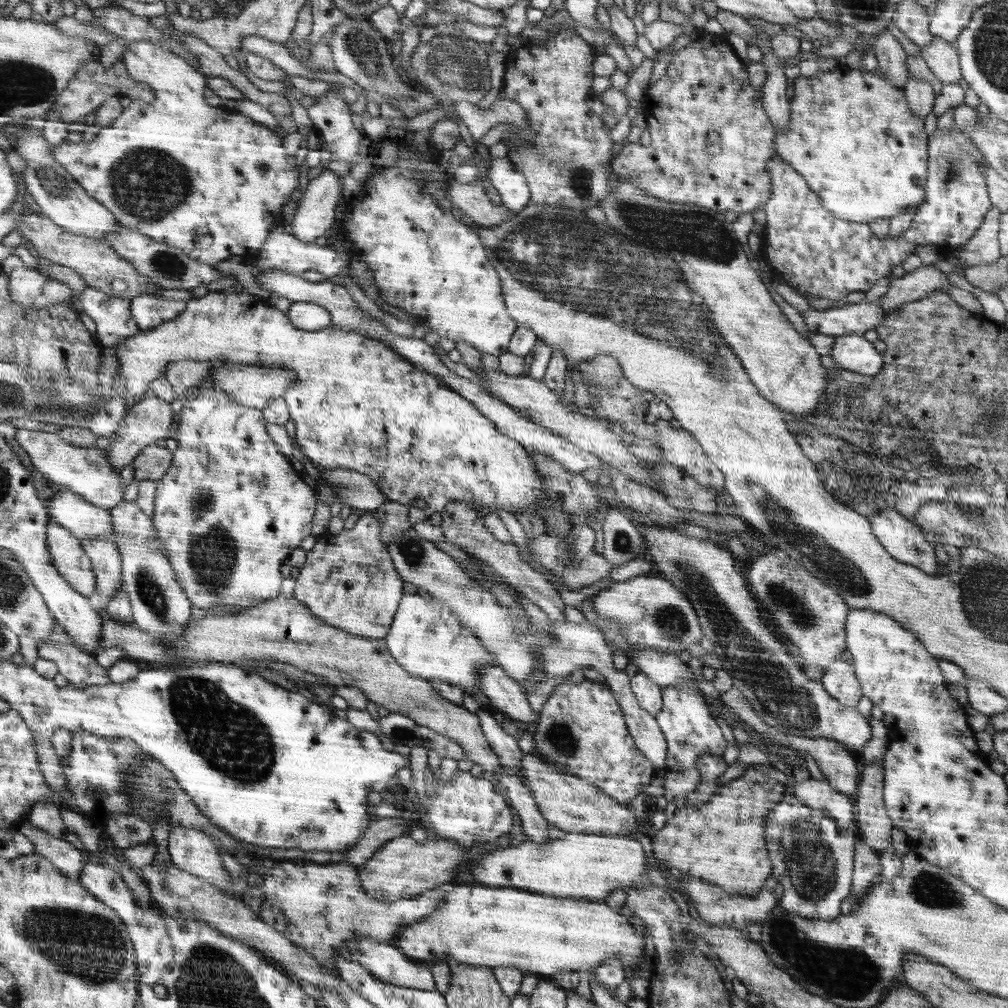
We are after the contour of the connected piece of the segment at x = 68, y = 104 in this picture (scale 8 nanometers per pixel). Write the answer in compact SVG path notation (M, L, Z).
M124 60L116 61L111 69L105 68L101 61L88 61L79 68L79 73L68 85L68 88L57 98L54 111L58 111L62 120L66 123L80 122L88 114L95 114L108 100L127 96L132 101L144 101L152 104L158 100L156 89L151 84L137 81L132 78Z

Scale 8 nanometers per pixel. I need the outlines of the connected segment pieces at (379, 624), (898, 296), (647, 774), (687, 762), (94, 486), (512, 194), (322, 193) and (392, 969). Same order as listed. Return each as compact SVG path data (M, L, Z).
M374 514L361 515L360 518L357 520L354 528L343 529L339 534L332 535L332 533L330 533L328 530L324 531L320 536L316 537L316 542L313 548L307 552L306 562L304 563L304 566L296 571L296 587L293 597L296 598L296 600L298 601L303 602L306 607L312 610L314 614L318 615L325 623L348 631L350 634L360 635L361 637L384 639L390 632L390 624L392 624L392 621L395 618L395 613L398 611L399 608L398 602L400 602L400 598L403 598L403 596L402 580L400 580L401 576L398 576L398 574L396 574L396 570L394 570L395 566L392 566L393 562L390 562L391 556L388 556L389 551L383 545L380 533L381 522L376 517L374 517Z
M922 265L902 277L891 278L888 290L878 300L884 314L900 308L903 304L915 302L922 297L930 297L933 292L945 291L951 282L938 267Z
M585 680L580 684L564 682L557 686L543 704L539 713L539 728L537 729L537 753L545 757L550 764L571 770L578 778L599 787L616 802L631 803L644 788L650 785L654 766L637 748L627 729L625 718L618 702L614 700L614 693L594 681Z
M673 684L663 688L663 709L655 715L659 727L667 742L666 768L669 771L680 772L698 765L703 754L722 756L726 748L726 740L720 731L716 719L708 714L705 700L700 696L700 690L690 684Z
M19 429L17 441L31 457L33 464L48 479L57 484L65 484L70 489L96 506L113 509L124 503L126 488L122 484L120 471L113 468L110 453L96 447L81 448L60 437L59 433Z
M492 158L485 178L498 190L502 205L508 210L519 212L531 203L531 191L525 176L515 169L508 158Z
M328 168L309 181L295 217L288 226L292 235L305 243L314 243L318 236L324 236L343 198L342 184L338 174Z
M370 937L353 938L346 946L352 959L366 967L380 982L412 987L418 990L436 990L434 977L428 968L412 964L394 944L378 942Z

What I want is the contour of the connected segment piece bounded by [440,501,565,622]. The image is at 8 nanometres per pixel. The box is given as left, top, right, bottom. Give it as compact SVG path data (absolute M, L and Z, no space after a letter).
M449 502L446 508L441 513L442 532L447 542L452 542L459 546L470 556L474 555L479 559L484 559L488 566L491 566L497 575L500 575L515 591L524 598L528 598L532 604L536 604L542 612L546 612L546 616L551 622L563 622L564 602L560 598L560 593L554 590L553 585L545 579L545 577L534 571L530 565L527 565L520 559L520 551L514 543L500 542L490 534L484 526L483 518L478 516L478 508L472 506L470 502Z

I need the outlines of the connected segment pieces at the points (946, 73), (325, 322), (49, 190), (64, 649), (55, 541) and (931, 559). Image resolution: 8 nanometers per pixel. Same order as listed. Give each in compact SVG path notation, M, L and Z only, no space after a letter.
M933 34L931 45L922 47L921 55L930 72L943 84L958 83L962 80L959 54L954 45Z
M312 302L293 303L286 314L288 320L292 322L292 326L298 328L298 330L318 331L332 324L330 312Z
M24 125L19 130L19 143L13 147L21 152L27 162L25 170L27 188L42 208L42 212L66 230L95 239L106 239L110 233L130 229L122 224L107 206L88 194L76 177L56 160L51 144L43 131L44 129L37 129L34 125Z
M46 641L39 644L39 656L57 662L60 672L68 677L76 688L87 689L113 681L109 668L98 664L94 655L76 644Z
M58 521L49 522L49 547L55 565L71 586L84 595L95 598L98 593L98 576L91 555L84 548L83 539Z
M888 507L873 514L870 521L876 538L900 562L919 567L926 575L945 574L947 569L936 562L934 546L916 523Z

